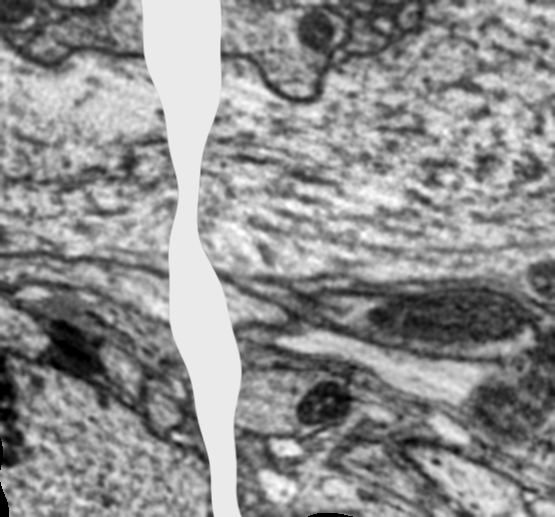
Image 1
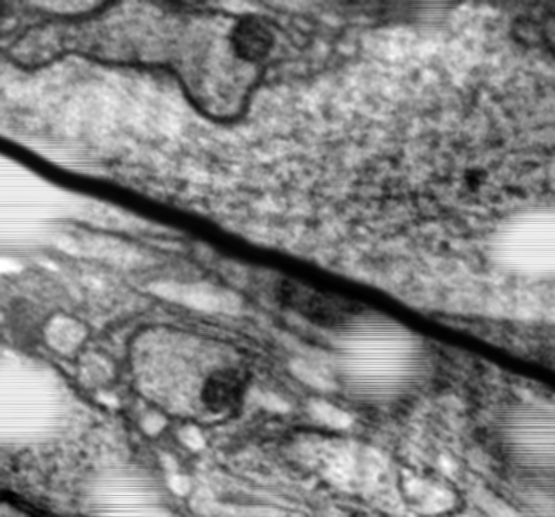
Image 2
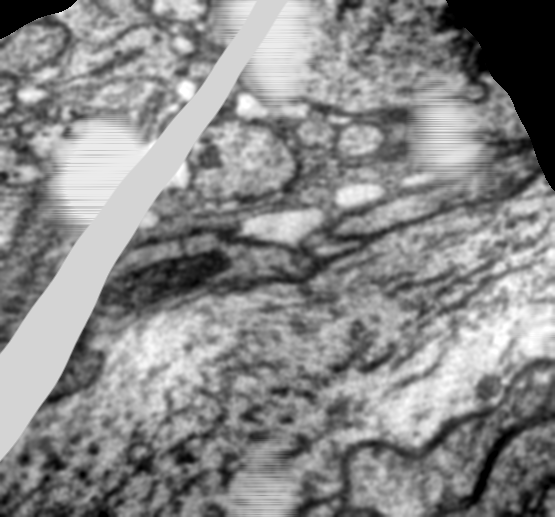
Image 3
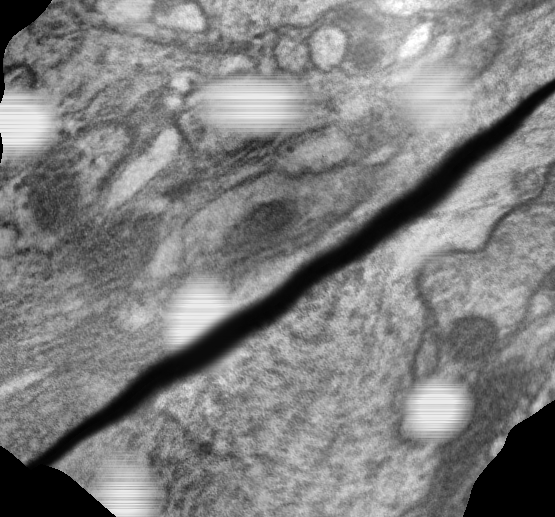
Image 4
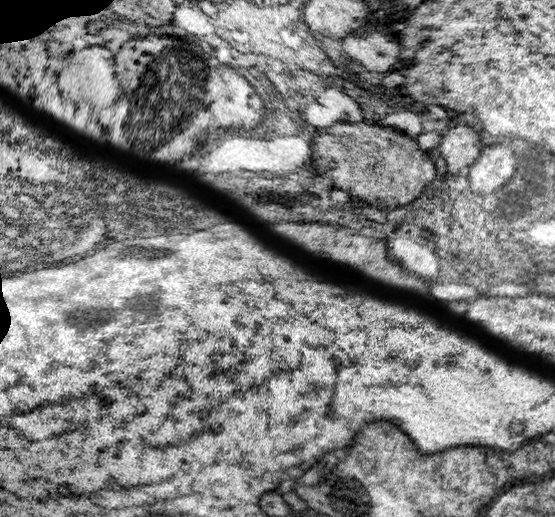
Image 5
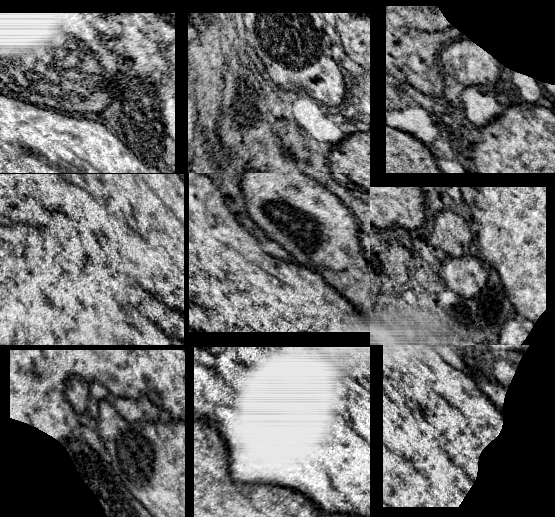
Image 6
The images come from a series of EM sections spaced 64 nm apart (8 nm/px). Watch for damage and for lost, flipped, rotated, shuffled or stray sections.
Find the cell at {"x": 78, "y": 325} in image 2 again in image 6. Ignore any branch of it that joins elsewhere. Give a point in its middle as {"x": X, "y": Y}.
{"x": 466, "y": 276}

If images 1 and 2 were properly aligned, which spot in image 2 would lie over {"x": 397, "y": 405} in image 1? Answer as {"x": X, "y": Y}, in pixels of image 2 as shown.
{"x": 292, "y": 395}

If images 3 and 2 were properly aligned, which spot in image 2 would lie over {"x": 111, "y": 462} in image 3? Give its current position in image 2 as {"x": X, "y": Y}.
{"x": 435, "y": 223}

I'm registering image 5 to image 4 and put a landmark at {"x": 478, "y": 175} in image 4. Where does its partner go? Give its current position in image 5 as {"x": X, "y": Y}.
{"x": 495, "y": 392}

